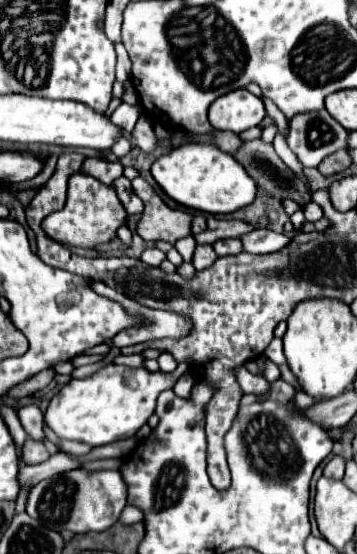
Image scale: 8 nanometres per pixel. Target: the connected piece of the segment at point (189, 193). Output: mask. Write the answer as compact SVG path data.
M184 144L168 154L162 154L154 160L150 168L158 186L178 204L190 206L208 214L230 214L236 212L256 198L256 182L244 172L236 160L210 146L210 144Z

